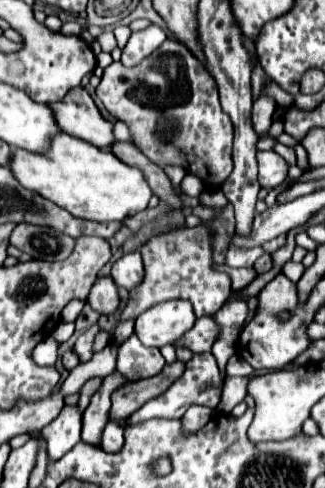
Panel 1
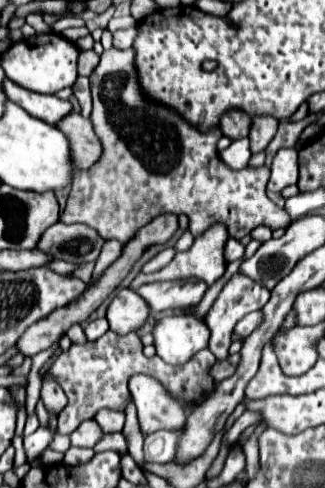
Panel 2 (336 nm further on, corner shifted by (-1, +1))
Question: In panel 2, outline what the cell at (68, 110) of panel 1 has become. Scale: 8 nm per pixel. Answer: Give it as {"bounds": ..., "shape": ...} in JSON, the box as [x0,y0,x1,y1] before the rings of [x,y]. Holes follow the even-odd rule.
{"bounds":[4,79,74,125],"shape":[[[10,79],[4,81],[4,91],[10,101],[26,109],[32,117],[38,117],[52,125],[62,121],[74,109],[74,105],[68,99],[58,99],[56,95],[42,95],[42,93],[28,91]]]}

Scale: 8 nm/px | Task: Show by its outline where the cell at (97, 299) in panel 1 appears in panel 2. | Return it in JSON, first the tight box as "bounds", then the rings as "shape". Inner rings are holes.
{"bounds":[106,289,150,335],"shape":[[[120,289],[110,301],[108,311],[106,311],[110,329],[120,335],[136,331],[146,321],[148,315],[150,315],[150,307],[132,289]]]}

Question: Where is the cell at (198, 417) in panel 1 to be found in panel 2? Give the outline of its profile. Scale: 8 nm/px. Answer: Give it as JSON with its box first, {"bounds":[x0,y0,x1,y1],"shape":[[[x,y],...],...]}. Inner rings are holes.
{"bounds":[144,429,184,463],"shape":[[[160,429],[144,437],[144,457],[148,463],[168,463],[174,461],[178,443],[184,429]]]}

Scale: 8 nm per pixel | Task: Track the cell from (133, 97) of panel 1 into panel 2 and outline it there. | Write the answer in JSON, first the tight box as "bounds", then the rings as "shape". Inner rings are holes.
{"bounds":[60,49,290,245],"shape":[[[110,49],[104,51],[100,57],[98,67],[90,75],[92,85],[92,115],[90,121],[94,125],[96,135],[102,141],[104,153],[92,169],[76,171],[76,177],[72,181],[72,191],[68,197],[68,205],[60,219],[64,223],[84,223],[98,231],[102,239],[116,239],[122,245],[126,245],[138,229],[148,225],[154,217],[160,213],[186,213],[190,219],[190,231],[192,235],[200,235],[206,231],[212,223],[222,221],[228,227],[230,237],[242,239],[250,235],[250,231],[258,225],[268,225],[272,229],[288,227],[290,217],[284,209],[278,209],[266,195],[266,183],[270,177],[270,169],[266,165],[250,167],[246,165],[240,171],[230,169],[220,157],[218,157],[218,139],[222,137],[220,127],[214,125],[208,131],[200,131],[194,125],[188,125],[188,121],[176,113],[176,109],[152,101],[144,89],[140,89],[140,77],[136,73],[134,63],[134,49]]]}

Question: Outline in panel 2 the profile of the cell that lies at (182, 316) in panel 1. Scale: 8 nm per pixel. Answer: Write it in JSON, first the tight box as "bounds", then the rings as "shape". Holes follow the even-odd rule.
{"bounds":[154,315,210,365],"shape":[[[172,315],[164,317],[154,325],[154,347],[156,355],[170,365],[186,363],[200,349],[208,347],[210,331],[198,317]]]}

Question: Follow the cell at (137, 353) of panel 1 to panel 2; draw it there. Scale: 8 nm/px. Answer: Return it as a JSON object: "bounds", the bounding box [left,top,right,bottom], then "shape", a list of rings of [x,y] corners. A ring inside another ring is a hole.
{"bounds":[128,375,186,435],"shape":[[[132,375],[128,389],[136,403],[144,435],[158,429],[178,429],[186,423],[184,407],[154,377]]]}

